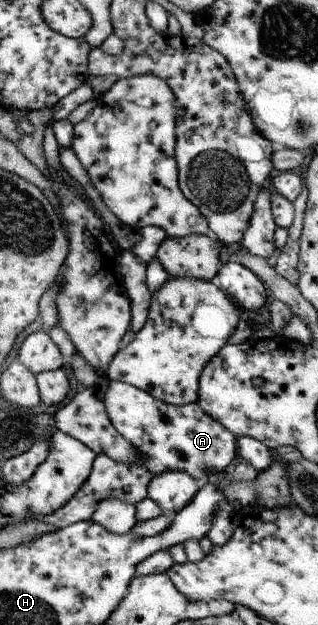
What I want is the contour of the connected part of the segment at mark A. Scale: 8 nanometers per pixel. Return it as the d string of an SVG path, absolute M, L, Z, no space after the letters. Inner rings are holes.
M110 381L104 393L104 406L116 431L128 440L141 456L139 464L120 463L106 455L97 455L89 478L76 496L66 502L66 506L46 516L32 514L28 521L52 524L56 529L80 521L90 521L98 504L107 498L118 498L134 506L145 501L148 484L158 473L183 471L203 485L214 473L229 470L239 459L237 437L216 419L205 414L197 403L170 405L130 384Z

